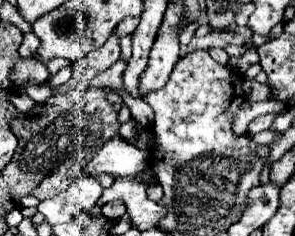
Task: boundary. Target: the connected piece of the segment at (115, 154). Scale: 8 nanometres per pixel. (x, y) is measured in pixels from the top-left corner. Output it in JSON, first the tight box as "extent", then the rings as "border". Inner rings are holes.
{"extent":[72,137,148,177],"border":[[[112,137],[104,143],[104,147],[84,165],[72,167],[72,177],[82,175],[100,175],[100,173],[112,173],[116,177],[128,177],[136,175],[148,165],[146,153],[140,151],[136,145],[122,137]]]}

